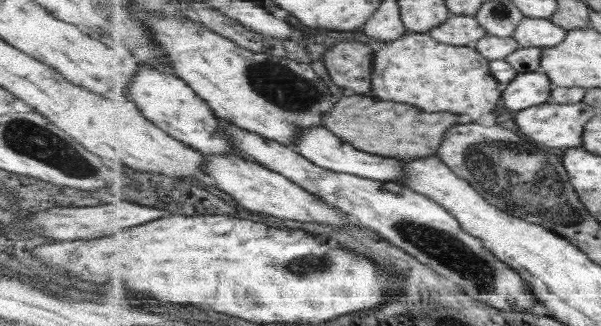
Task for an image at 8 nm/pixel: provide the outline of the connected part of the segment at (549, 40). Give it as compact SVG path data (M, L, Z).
M526 17L526 20L518 26L513 37L518 39L524 48L531 46L556 47L562 44L569 34L570 30L546 17L539 19Z

